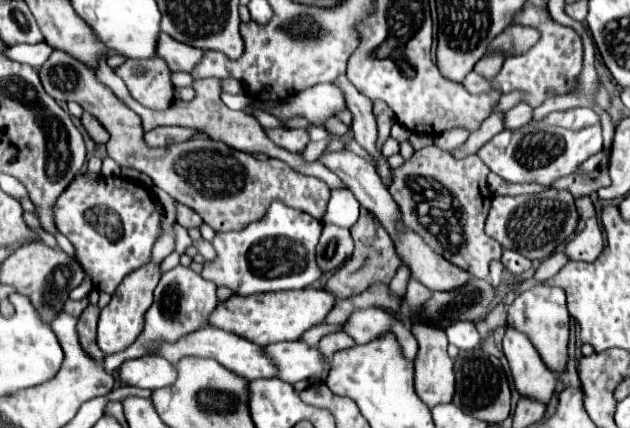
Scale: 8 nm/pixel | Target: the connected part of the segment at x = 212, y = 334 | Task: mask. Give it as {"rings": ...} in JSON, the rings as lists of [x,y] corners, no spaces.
{"rings":[[[201,327],[199,331],[193,331],[191,335],[185,335],[183,339],[175,341],[175,343],[163,343],[163,347],[159,347],[159,351],[153,351],[151,355],[161,355],[165,357],[169,363],[177,363],[181,357],[193,355],[193,357],[211,357],[215,361],[219,361],[225,369],[233,371],[235,375],[253,381],[253,379],[261,379],[261,377],[275,377],[277,369],[273,365],[273,361],[263,353],[263,347],[257,347],[255,343],[249,343],[247,339],[233,335],[229,331],[217,329],[217,327]]]}

